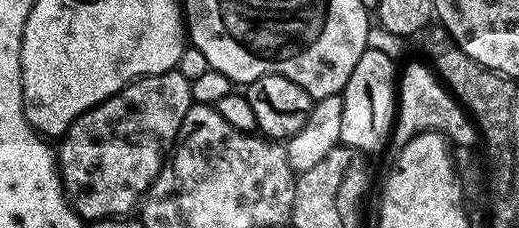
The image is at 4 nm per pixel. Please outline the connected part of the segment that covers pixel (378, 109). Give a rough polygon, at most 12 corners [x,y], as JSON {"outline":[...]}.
{"outline":[[369,48],[342,93],[340,144],[389,147],[398,68]]}

